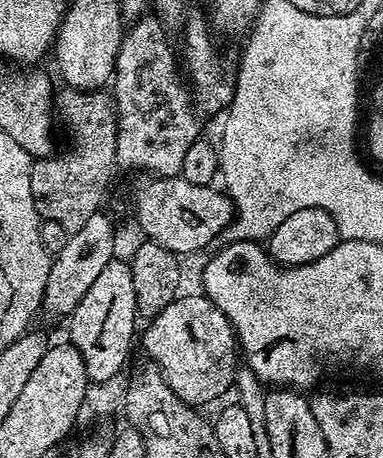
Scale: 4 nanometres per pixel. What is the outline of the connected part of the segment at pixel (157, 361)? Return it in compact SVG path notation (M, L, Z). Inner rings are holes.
M181 294L173 303L166 305L162 313L155 315L147 326L142 331L147 358L182 401L191 405L212 403L228 390L233 390L238 368L236 332L222 309L215 307L207 295Z

